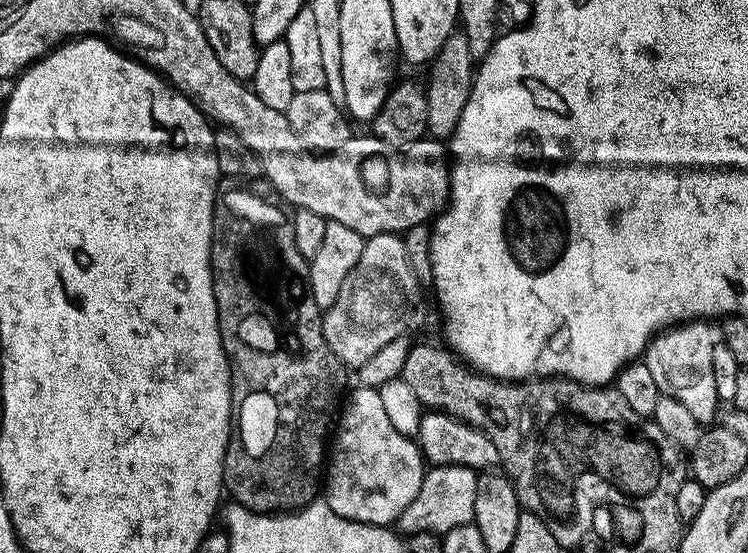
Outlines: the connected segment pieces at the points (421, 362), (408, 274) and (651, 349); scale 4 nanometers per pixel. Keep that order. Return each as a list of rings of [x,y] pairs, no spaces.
[[[413,343],[406,355],[402,379],[414,390],[414,394],[418,394],[418,402],[425,409],[445,412],[447,416],[466,424],[466,418],[462,417],[472,412],[472,406],[476,408],[478,386],[484,373],[473,370],[467,363],[457,359],[447,347],[444,348],[439,348],[436,344]]]
[[[380,232],[367,237],[362,250],[362,258],[342,282],[338,290],[338,298],[329,308],[323,309],[324,337],[331,349],[333,357],[349,369],[360,369],[368,358],[374,356],[394,340],[396,336],[403,336],[410,330],[422,327],[430,318],[430,306],[422,292],[422,282],[417,278],[408,258],[404,239],[397,233]]]
[[[685,322],[653,336],[642,353],[642,362],[650,366],[650,375],[660,393],[682,402],[682,406],[686,406],[686,410],[690,410],[690,414],[704,426],[716,420],[716,407],[722,404],[713,369],[714,348],[720,341],[720,330],[715,323]]]

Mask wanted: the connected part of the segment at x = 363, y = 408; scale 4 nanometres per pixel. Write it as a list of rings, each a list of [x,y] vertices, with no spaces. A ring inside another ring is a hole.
[[[360,386],[356,390],[352,397],[347,397],[348,405],[346,400],[343,405],[344,413],[342,408],[338,416],[338,427],[335,429],[334,443],[330,448],[330,463],[326,468],[326,502],[330,510],[347,520],[388,526],[399,519],[402,510],[410,506],[413,496],[418,494],[418,490],[422,490],[426,468],[420,463],[426,460],[426,456],[420,451],[419,443],[413,437],[404,436],[394,430],[394,426],[390,426],[390,418],[386,418],[382,398],[375,387]]]

